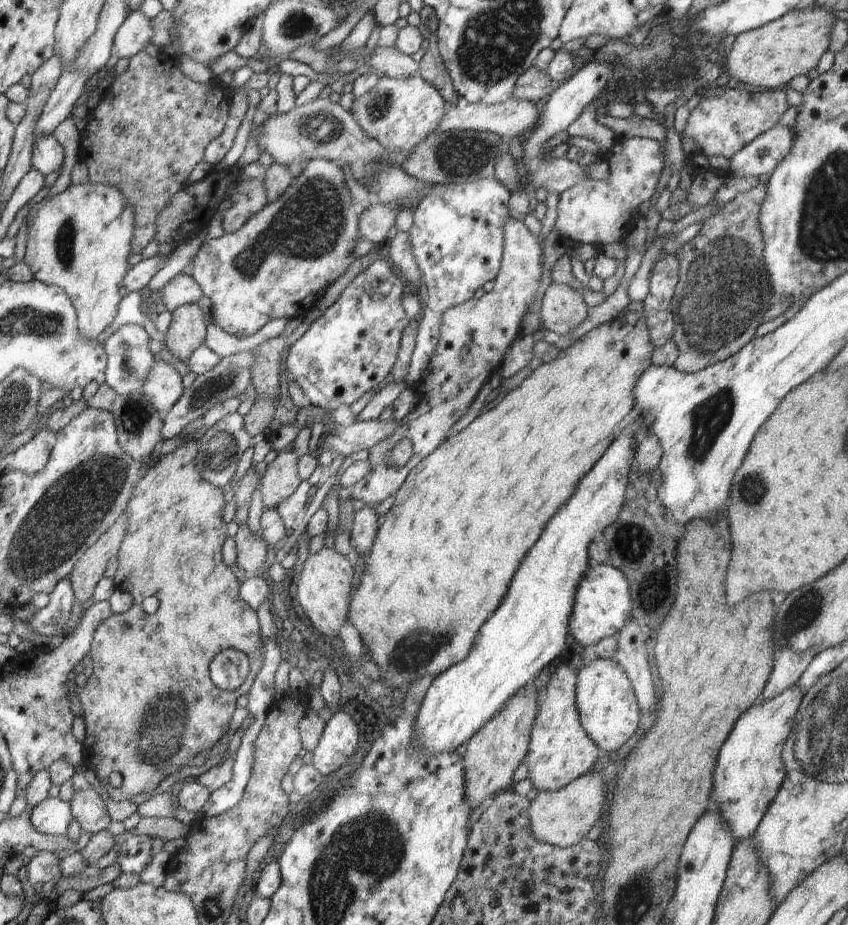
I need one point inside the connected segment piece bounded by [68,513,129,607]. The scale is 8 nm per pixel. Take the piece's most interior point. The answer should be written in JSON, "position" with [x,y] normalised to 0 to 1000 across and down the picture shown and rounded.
{"position":[106,614]}

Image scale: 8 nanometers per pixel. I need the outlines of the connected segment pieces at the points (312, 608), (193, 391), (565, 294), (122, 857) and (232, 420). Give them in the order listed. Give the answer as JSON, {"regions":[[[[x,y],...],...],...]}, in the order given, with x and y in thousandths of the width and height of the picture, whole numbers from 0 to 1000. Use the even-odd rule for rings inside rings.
{"regions":[[[[386,587],[373,599],[366,598],[351,625],[349,638],[353,653],[360,666],[366,669],[366,675],[369,675],[375,683],[387,690],[399,688],[403,676],[408,675],[414,654],[416,623],[417,617],[413,606],[396,596],[389,587]]],[[[301,378],[261,386],[261,390],[252,398],[244,400],[241,404],[230,406],[229,413],[224,416],[224,419],[217,421],[210,435],[191,448],[190,470],[193,474],[205,474],[215,470],[215,465],[217,465],[219,458],[241,450],[256,437],[262,437],[276,429],[281,430],[285,424],[290,424],[290,419],[298,413],[296,400],[301,390]]],[[[650,305],[639,323],[637,350],[646,358],[669,362],[692,343],[693,334],[685,315]]],[[[153,898],[137,903],[132,923],[124,932],[134,931],[144,943],[164,946],[177,933],[177,909],[176,904],[159,903]]],[[[281,444],[269,448],[269,450],[265,450],[261,455],[257,455],[250,463],[244,465],[243,468],[235,469],[233,472],[236,480],[230,495],[231,506],[241,519],[261,529],[269,521],[274,520],[285,491],[295,482],[298,482],[302,476],[290,467],[289,454]]]]}

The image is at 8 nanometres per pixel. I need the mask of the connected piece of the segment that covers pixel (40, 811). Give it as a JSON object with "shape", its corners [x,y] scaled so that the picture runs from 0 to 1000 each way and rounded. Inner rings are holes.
{"shape":[[[55,862],[37,874],[35,891],[47,902],[71,905],[86,885],[83,872],[71,862]]]}

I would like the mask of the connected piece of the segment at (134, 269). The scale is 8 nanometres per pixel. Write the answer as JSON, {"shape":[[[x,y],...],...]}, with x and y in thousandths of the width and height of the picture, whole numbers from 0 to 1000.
{"shape":[[[184,276],[177,280],[167,280],[158,288],[153,288],[149,297],[144,302],[142,321],[151,320],[153,316],[164,316],[172,311],[177,303],[188,291],[198,282],[199,277]]]}

